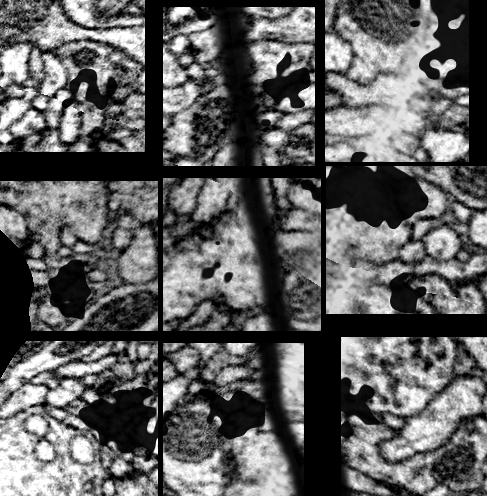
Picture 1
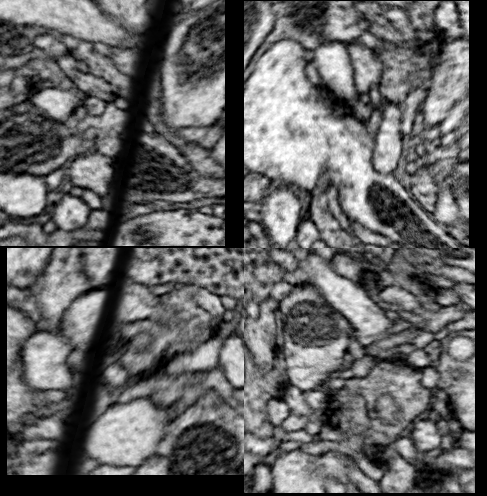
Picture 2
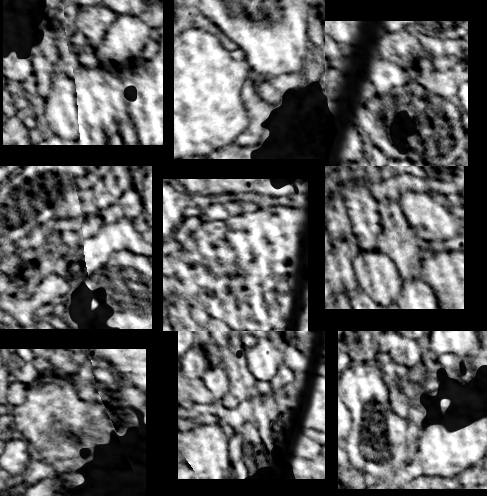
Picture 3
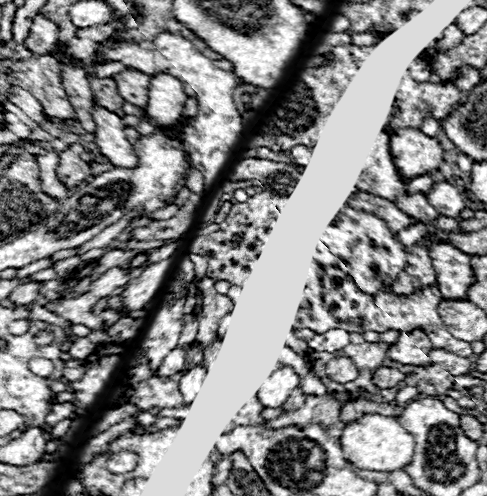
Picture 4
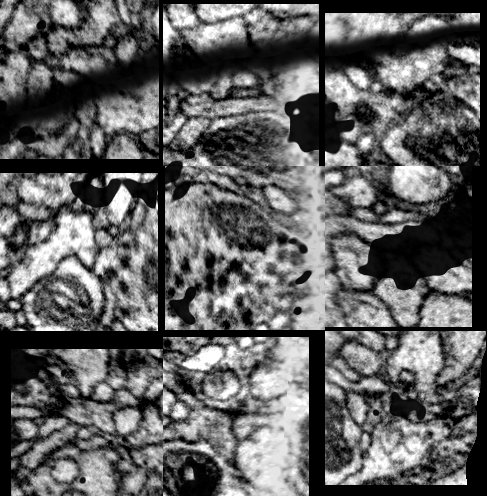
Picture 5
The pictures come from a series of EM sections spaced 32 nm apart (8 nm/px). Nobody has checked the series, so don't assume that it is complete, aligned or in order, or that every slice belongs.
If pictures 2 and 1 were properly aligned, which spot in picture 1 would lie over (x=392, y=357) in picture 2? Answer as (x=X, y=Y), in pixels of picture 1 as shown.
(x=138, y=468)

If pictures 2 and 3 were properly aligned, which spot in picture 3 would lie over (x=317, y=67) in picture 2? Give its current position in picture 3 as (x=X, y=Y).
(x=144, y=42)

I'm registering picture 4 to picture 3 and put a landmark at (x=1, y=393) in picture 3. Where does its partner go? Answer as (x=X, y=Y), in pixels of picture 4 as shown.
(x=57, y=371)

